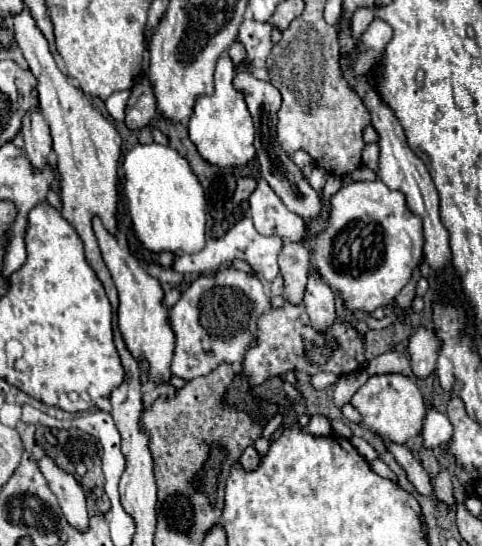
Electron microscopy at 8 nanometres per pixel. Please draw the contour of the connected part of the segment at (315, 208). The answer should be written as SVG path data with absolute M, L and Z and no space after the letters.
M237 71L235 77L235 87L243 91L245 95L245 103L253 115L255 121L255 149L257 149L257 159L259 159L259 171L261 177L269 183L269 187L281 197L281 201L287 205L289 211L293 211L295 215L299 215L307 225L311 225L311 221L319 219L323 213L323 205L321 205L321 197L319 191L315 191L309 185L309 179L305 179L305 175L299 171L299 167L293 163L293 159L283 151L283 147L279 147L279 141L275 139L275 123L277 123L277 109L281 105L281 93L269 83L269 81L259 81L251 75L251 71Z

